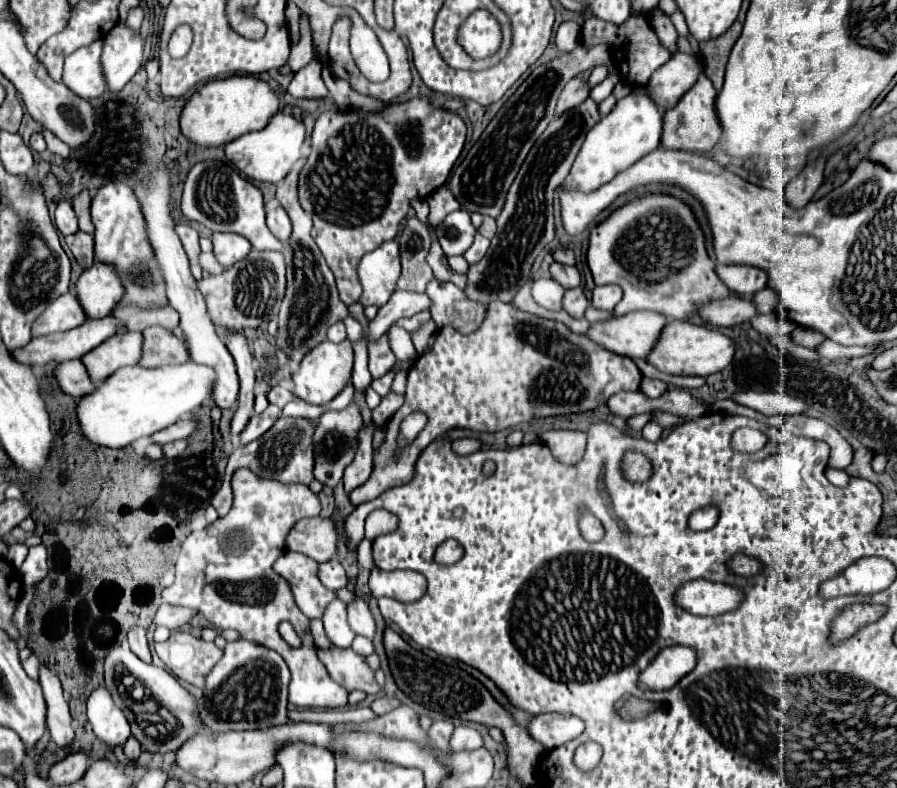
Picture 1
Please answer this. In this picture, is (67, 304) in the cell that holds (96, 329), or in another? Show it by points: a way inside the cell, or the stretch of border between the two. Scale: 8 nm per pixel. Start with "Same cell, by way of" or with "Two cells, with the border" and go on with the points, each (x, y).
Two cells, with the border (33, 337), (40, 337), (45, 336), (46, 334), (66, 332), (66, 330), (73, 330), (74, 328), (77, 328), (78, 326), (85, 324), (87, 321)

